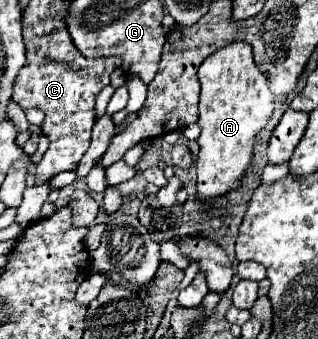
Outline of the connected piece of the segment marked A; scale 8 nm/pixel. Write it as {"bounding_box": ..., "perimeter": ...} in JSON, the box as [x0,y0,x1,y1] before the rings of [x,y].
{"bounding_box":[196,43,274,211],"perimeter":[[[230,43],[210,55],[200,65],[198,77],[202,85],[198,125],[202,133],[198,137],[196,199],[200,201],[202,211],[208,211],[214,199],[238,189],[242,177],[250,171],[254,139],[274,113],[274,95],[268,89],[266,77],[254,65],[252,49],[246,43]]]}

